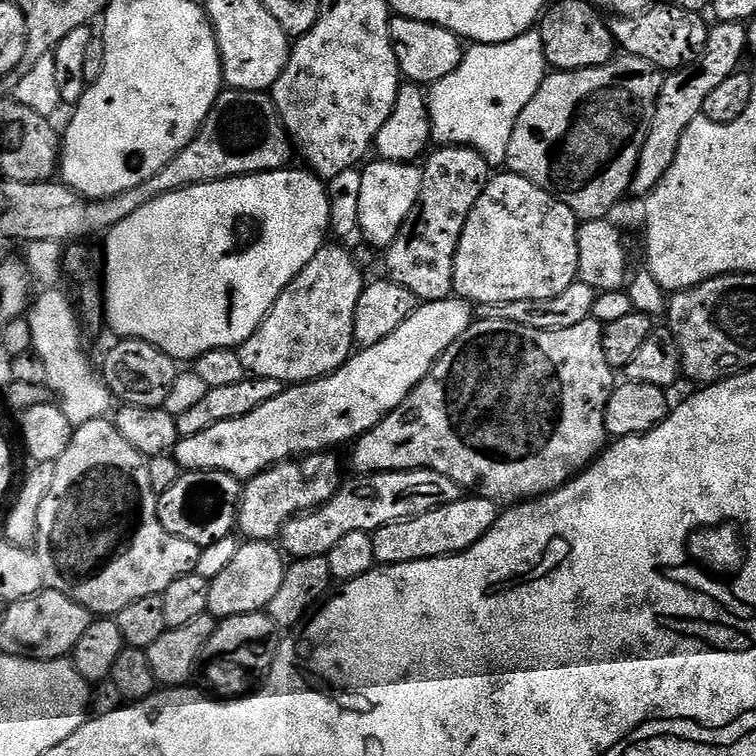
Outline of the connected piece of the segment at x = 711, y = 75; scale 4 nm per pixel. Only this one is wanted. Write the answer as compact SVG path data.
M721 20L713 23L708 29L708 41L702 58L689 68L679 68L677 72L667 73L664 85L658 94L658 102L654 110L654 118L650 126L650 134L642 146L642 154L638 154L638 166L634 170L631 195L647 198L662 182L662 178L670 166L674 166L674 158L678 154L678 146L682 142L682 134L686 134L686 126L694 122L704 111L706 98L730 74L741 67L744 52L749 51L748 30L741 21Z

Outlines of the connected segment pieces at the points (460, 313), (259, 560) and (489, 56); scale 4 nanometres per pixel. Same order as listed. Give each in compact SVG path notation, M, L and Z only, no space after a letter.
M449 298L429 304L421 303L414 314L410 314L410 318L406 318L406 322L394 330L394 334L382 338L382 342L374 346L360 348L348 357L338 371L323 376L321 380L309 380L307 384L285 387L274 398L260 404L258 410L250 410L250 414L242 418L218 422L218 426L210 426L210 430L202 430L202 434L181 438L174 449L176 461L180 463L181 469L190 472L229 472L231 476L247 482L259 472L283 460L336 450L339 444L355 442L374 426L378 426L382 418L386 418L412 393L418 382L430 374L438 358L442 358L442 354L450 350L458 338L462 338L462 334L473 322L474 308L467 300Z
M250 540L241 543L241 548L224 564L224 569L210 580L210 602L208 610L217 621L225 620L238 614L254 614L267 609L270 602L274 602L274 594L282 587L282 578L286 567L286 556L275 543L267 540Z
M536 30L501 44L472 44L465 51L460 65L450 74L446 74L446 78L427 89L432 140L440 146L457 144L463 148L473 148L478 154L482 154L482 158L486 158L489 166L503 165L506 161L506 150L510 150L510 134L514 134L514 122L518 114L526 110L526 102L530 102L530 98L538 94L549 68L543 54L542 38Z

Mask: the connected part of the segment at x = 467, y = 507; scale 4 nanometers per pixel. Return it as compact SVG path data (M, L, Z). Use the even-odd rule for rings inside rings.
M468 494L458 502L430 510L418 518L399 520L372 533L376 564L405 564L415 560L433 560L439 556L455 556L474 546L494 526L498 505L485 496Z

